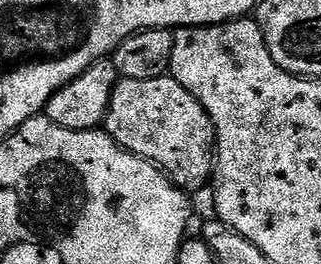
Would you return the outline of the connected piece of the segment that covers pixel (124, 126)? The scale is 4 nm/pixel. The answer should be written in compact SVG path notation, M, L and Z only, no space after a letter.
M169 75L151 81L121 79L111 97L103 130L125 151L161 168L176 187L194 193L213 177L215 136L203 105Z

